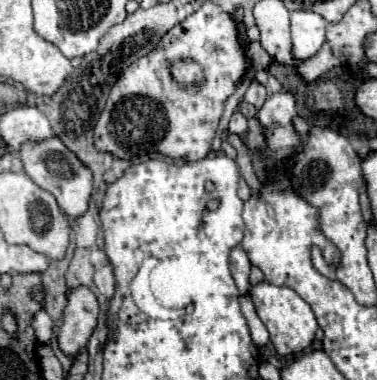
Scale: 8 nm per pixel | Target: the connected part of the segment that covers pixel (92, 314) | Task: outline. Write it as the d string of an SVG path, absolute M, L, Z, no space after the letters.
M86 286L70 290L68 304L64 308L64 318L58 330L60 350L74 358L88 344L98 320L98 300L94 292Z

